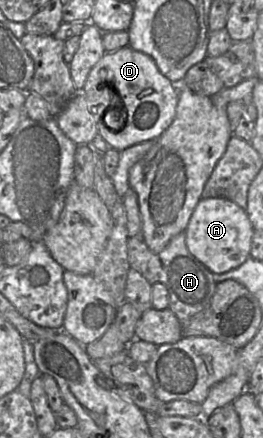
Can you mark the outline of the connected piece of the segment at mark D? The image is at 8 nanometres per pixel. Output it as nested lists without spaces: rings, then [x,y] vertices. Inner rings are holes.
[[[129,45],[113,52],[106,52],[91,69],[81,91],[86,97],[87,104],[101,97],[103,85],[108,85],[114,90],[118,97],[116,104],[119,104],[123,111],[121,121],[119,115],[107,118],[111,113],[106,112],[104,118],[97,123],[98,133],[109,148],[121,152],[148,140],[156,141],[176,116],[179,101],[178,86],[161,73],[151,56],[136,51]],[[146,88],[153,88],[153,93],[139,99],[138,95]]]

